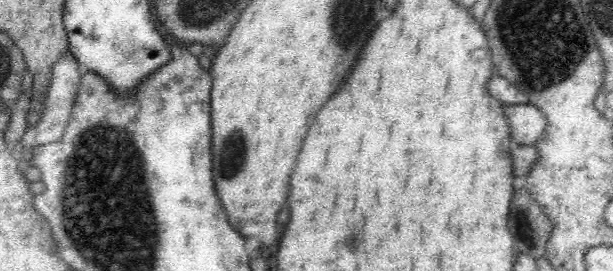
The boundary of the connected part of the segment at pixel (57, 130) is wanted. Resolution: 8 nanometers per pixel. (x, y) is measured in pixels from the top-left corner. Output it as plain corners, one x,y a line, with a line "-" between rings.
66,53
56,65
54,65
53,77
46,95
46,103
44,103
44,111
41,113
40,119
35,126
28,127
24,135
18,141
18,147
34,148
42,144
49,144
58,141
64,133
66,124
68,123
70,112
76,103
76,97
80,85
82,70
78,63
73,59
72,53

